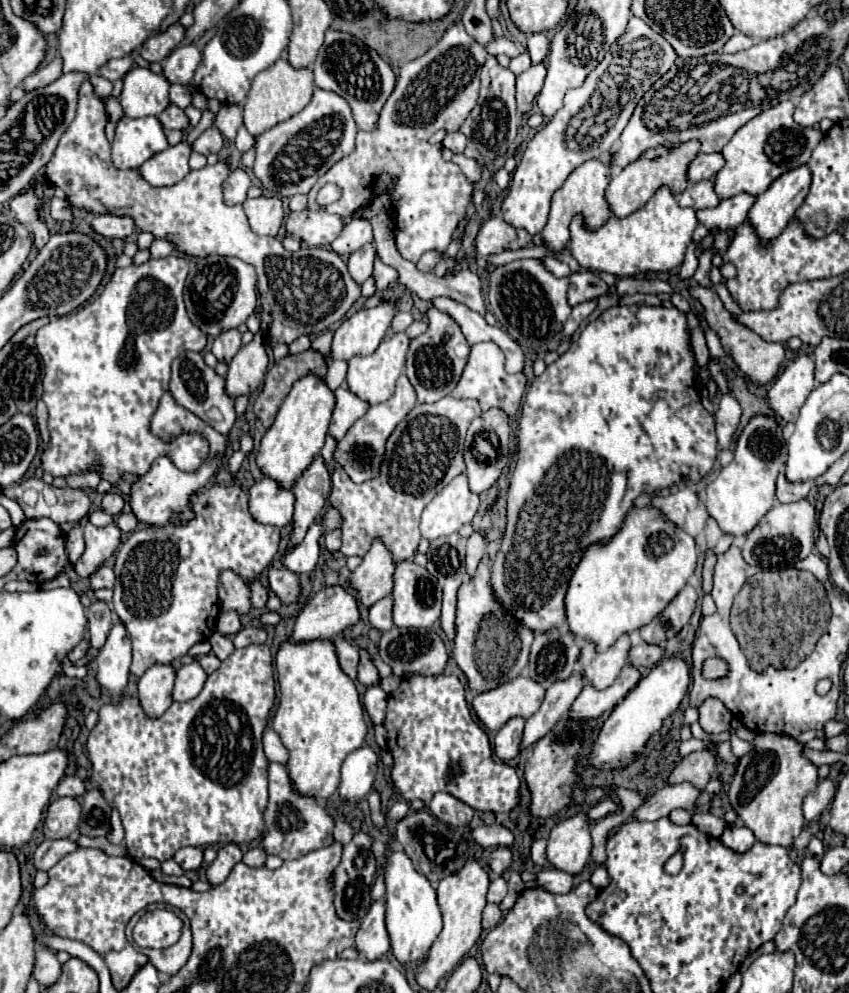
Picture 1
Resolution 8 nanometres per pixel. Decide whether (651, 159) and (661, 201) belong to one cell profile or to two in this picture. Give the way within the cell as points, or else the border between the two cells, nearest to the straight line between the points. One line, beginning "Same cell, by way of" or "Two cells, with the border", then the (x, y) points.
Two cells, with the border (625, 217), (645, 206), (646, 202), (656, 193), (656, 190), (659, 190), (663, 185), (669, 186), (672, 194), (677, 197)

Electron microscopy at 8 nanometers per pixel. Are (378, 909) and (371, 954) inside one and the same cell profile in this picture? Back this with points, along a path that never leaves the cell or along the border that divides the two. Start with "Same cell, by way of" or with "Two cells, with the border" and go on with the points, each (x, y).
Same cell, by way of (378, 942)

